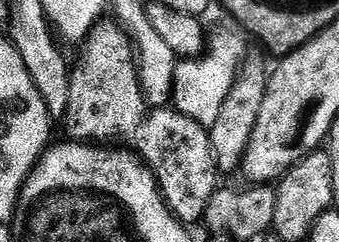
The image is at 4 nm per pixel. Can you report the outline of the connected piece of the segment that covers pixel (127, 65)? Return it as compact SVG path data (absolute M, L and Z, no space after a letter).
M100 20L81 42L83 51L79 59L74 59L69 80L69 104L63 115L62 125L67 125L68 139L88 144L103 144L106 138L120 138L120 143L126 144L138 154L155 172L160 187L166 197L167 205L172 214L184 224L204 221L207 206L211 197L220 189L221 171L215 164L215 153L211 147L211 135L208 127L197 124L189 116L179 113L174 108L149 108L147 98L143 94L139 80L137 51L129 37L128 31L118 21Z

